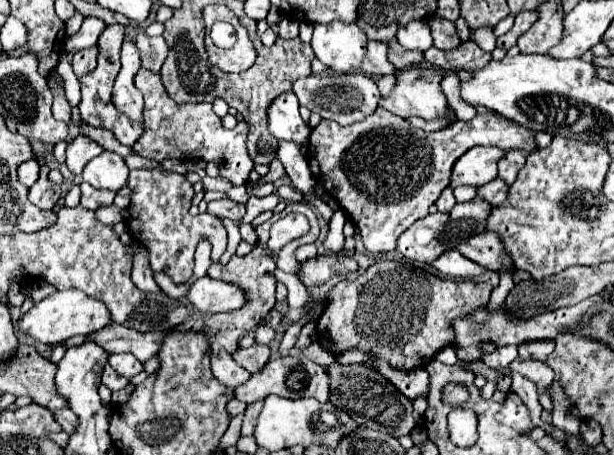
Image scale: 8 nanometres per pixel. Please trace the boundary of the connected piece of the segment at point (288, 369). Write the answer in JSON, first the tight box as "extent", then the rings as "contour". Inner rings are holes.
{"extent":[235,356,331,404],"contour":[[[287,356],[287,358],[273,358],[267,362],[267,366],[261,372],[251,374],[251,378],[245,382],[245,386],[239,386],[235,390],[235,398],[239,398],[245,404],[251,402],[263,402],[263,398],[267,398],[267,394],[277,394],[283,398],[307,398],[313,396],[319,402],[327,402],[331,388],[329,388],[329,378],[325,374],[325,370],[311,362],[309,358],[295,358],[295,356]]]}

